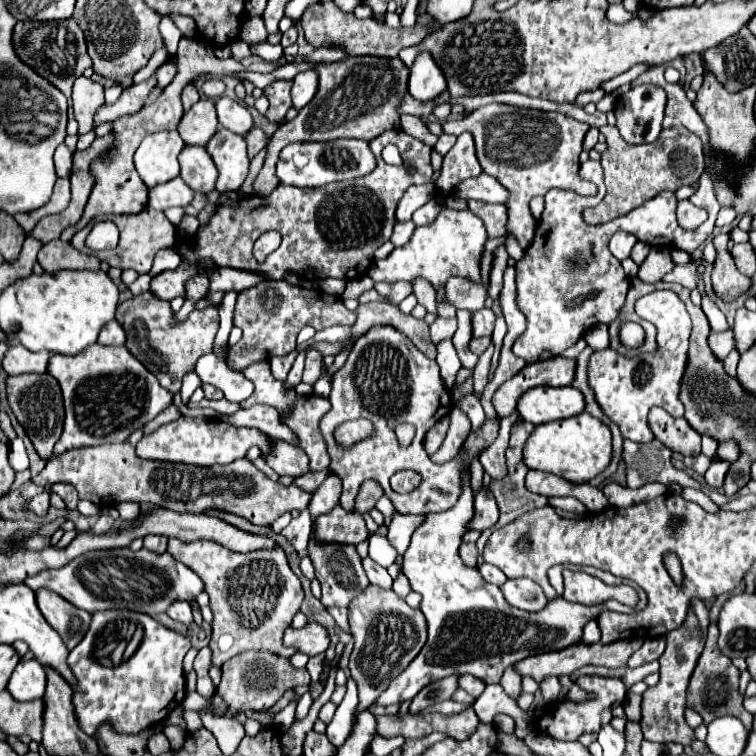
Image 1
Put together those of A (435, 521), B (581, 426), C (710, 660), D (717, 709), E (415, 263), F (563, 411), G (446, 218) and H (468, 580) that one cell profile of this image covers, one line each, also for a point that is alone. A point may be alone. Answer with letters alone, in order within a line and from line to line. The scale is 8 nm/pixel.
A H
B
C D
E G
F

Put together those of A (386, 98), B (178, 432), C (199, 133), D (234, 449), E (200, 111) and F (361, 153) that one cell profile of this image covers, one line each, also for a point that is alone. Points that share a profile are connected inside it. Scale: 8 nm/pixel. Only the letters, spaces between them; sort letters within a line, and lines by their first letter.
A
B D
C E
F

